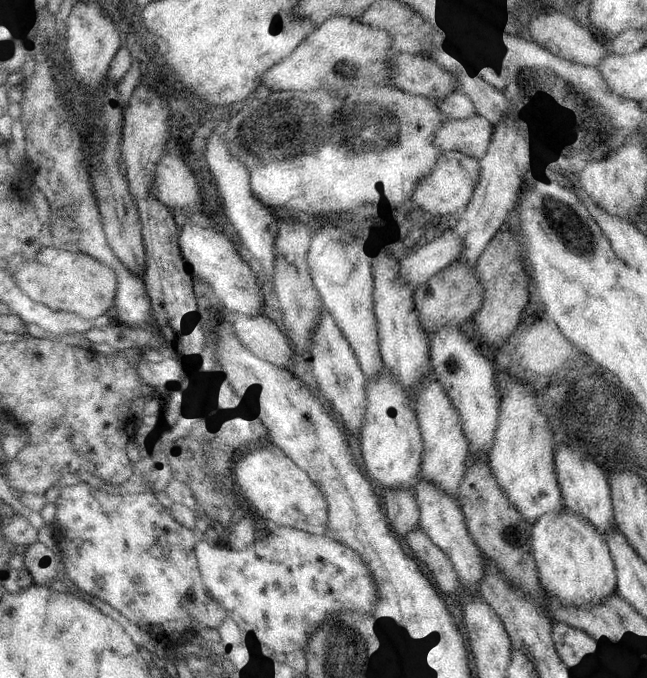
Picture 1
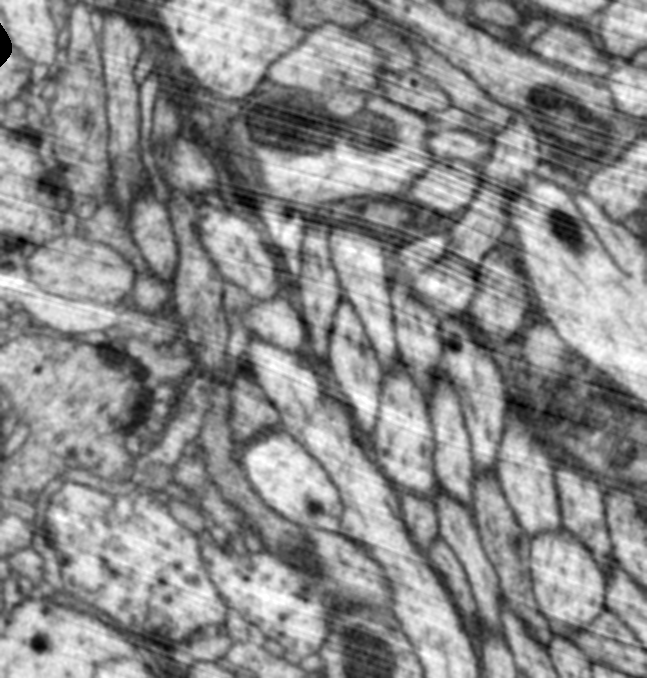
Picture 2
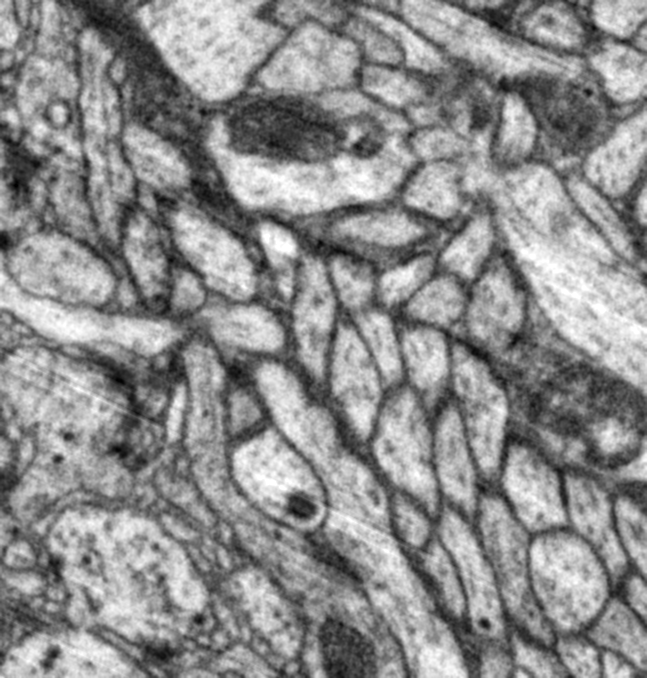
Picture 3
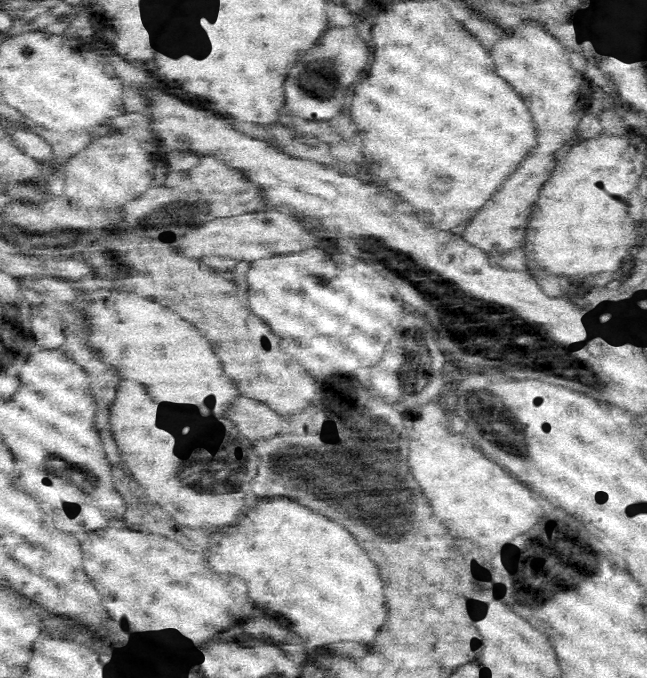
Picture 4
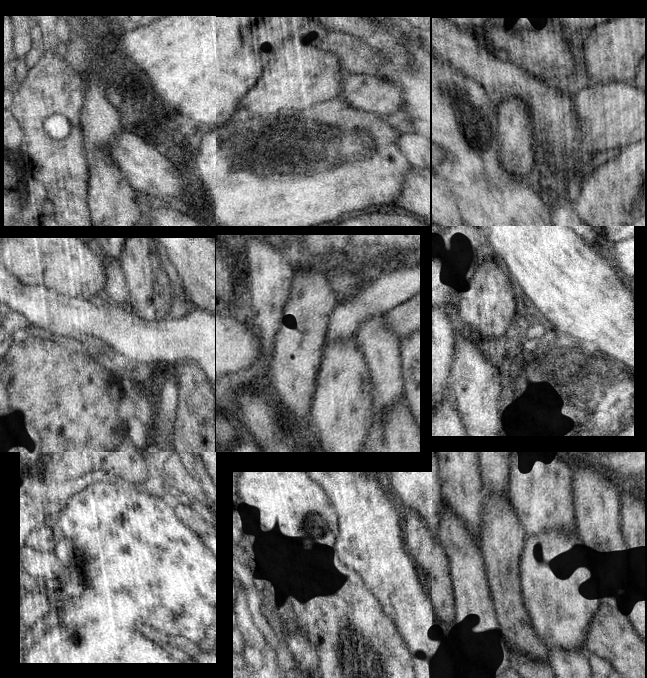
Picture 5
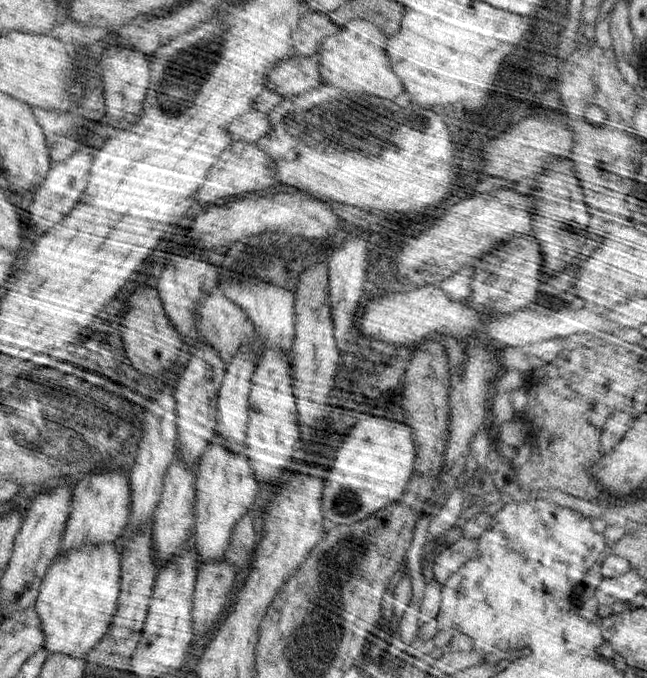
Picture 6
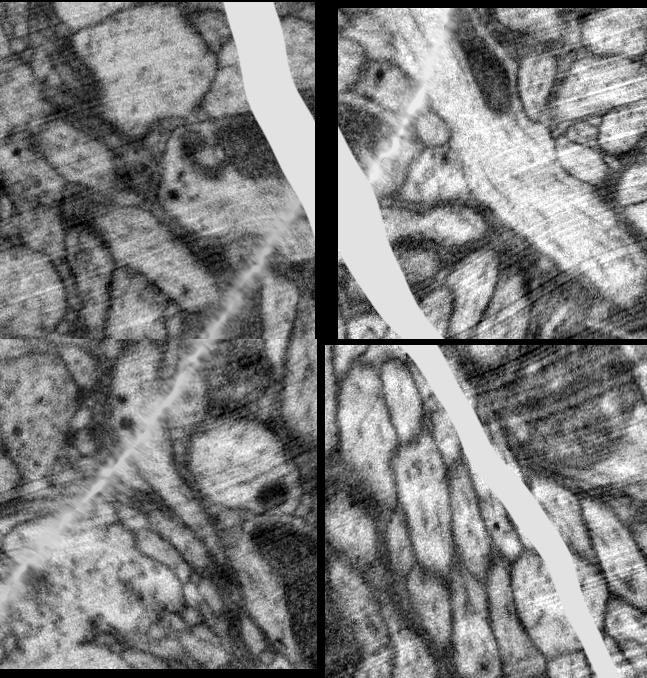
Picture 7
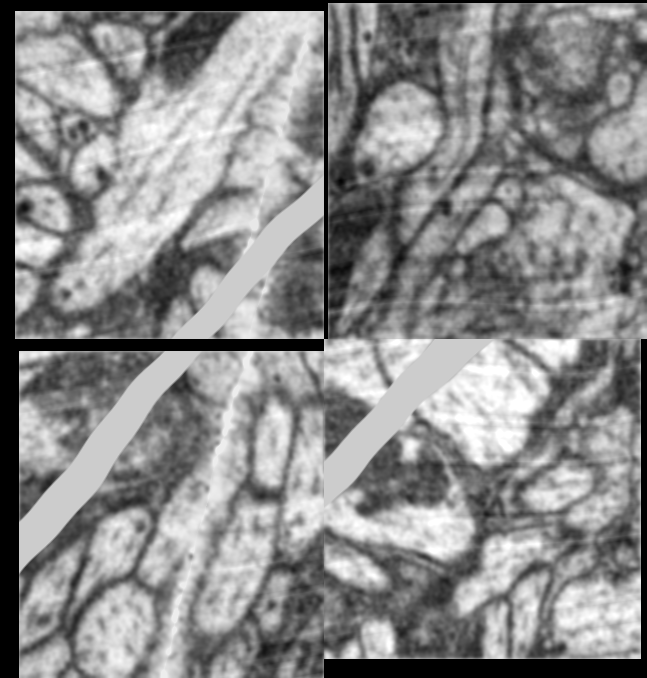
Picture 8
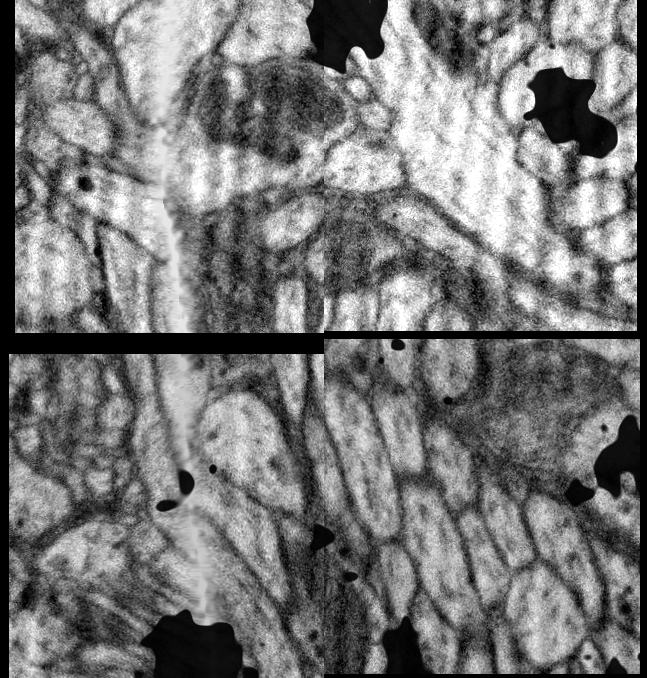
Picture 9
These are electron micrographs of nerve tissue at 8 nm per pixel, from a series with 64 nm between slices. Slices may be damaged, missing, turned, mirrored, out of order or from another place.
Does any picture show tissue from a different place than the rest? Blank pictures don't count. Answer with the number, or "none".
4

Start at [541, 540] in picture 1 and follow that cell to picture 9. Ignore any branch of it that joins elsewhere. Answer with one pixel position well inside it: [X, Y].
[546, 622]

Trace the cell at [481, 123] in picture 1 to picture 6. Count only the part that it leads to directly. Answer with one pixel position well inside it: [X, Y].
[251, 127]

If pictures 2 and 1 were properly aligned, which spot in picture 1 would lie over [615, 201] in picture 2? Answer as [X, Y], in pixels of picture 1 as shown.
[607, 187]

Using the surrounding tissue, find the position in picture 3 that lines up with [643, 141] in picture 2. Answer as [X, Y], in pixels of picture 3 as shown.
[641, 125]

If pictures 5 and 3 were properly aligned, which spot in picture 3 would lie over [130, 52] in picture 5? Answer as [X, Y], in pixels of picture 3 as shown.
[128, 29]

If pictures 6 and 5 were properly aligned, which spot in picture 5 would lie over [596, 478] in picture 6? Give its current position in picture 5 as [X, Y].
[59, 452]

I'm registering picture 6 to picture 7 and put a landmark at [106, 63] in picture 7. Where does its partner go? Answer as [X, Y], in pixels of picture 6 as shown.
[501, 51]

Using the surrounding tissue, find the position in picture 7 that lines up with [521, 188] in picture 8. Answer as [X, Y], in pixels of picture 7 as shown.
[110, 508]

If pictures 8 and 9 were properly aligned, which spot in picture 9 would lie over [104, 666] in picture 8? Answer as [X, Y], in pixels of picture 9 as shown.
[557, 641]

